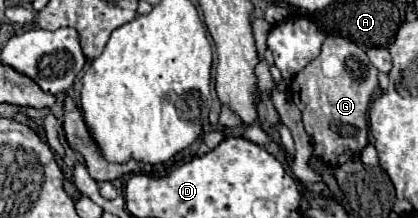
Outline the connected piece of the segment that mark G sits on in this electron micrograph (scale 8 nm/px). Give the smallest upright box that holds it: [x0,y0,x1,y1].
[290,35,378,165]

